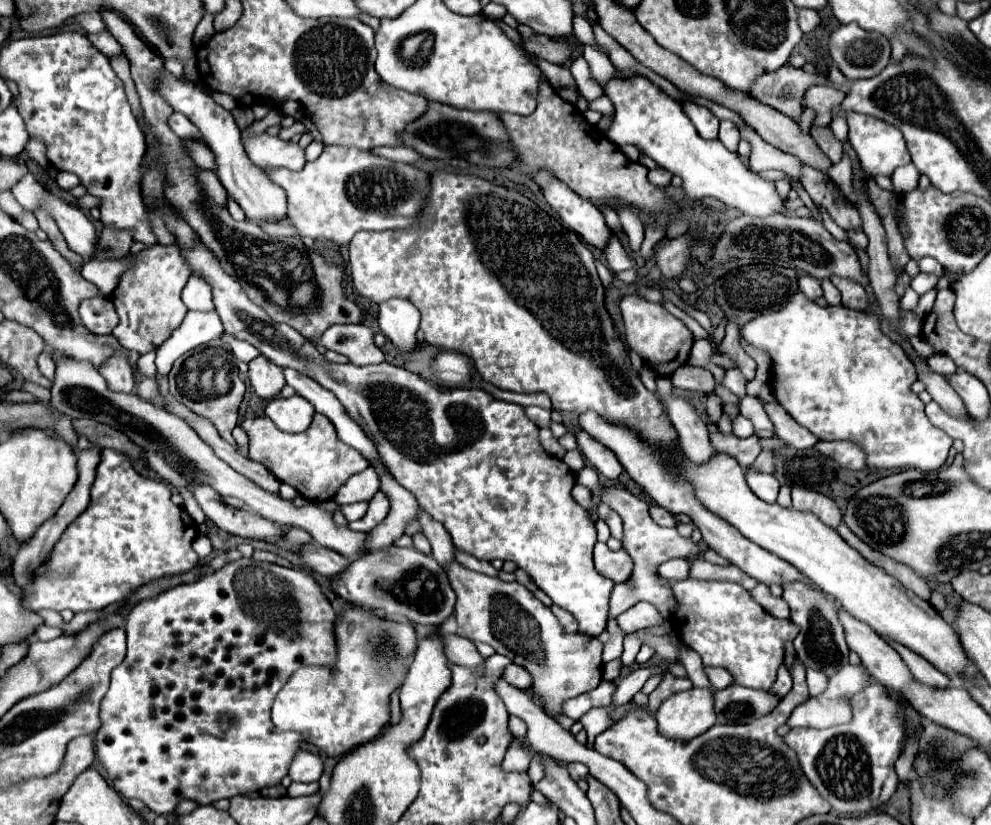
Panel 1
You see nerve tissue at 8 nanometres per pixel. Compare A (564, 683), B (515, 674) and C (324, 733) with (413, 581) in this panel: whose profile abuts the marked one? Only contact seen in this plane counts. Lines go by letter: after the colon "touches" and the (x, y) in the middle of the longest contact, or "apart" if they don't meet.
A: touches (451, 587)
B: apart
C: touches (408, 621)

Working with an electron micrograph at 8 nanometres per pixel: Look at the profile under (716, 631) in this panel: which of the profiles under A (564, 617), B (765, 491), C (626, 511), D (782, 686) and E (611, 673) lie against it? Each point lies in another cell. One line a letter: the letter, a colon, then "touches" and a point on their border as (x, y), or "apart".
A: apart
B: apart
C: touches (675, 601)
D: touches (776, 676)
E: apart

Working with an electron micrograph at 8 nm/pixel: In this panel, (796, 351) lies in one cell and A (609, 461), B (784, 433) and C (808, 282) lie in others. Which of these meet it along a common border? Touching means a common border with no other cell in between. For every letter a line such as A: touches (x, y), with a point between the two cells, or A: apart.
A: apart
B: touches (795, 421)
C: touches (806, 296)

